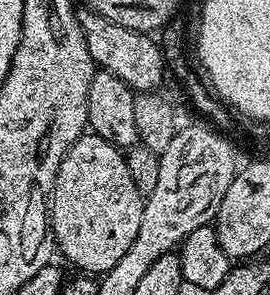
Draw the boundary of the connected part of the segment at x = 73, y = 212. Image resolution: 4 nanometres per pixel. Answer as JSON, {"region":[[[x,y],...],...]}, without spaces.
{"region":[[[91,133],[72,142],[62,157],[50,202],[50,234],[55,246],[84,273],[103,273],[118,265],[142,225],[144,199],[126,169],[121,148]]]}

